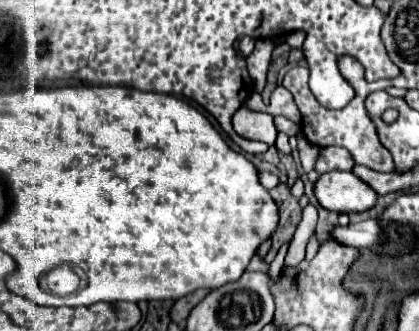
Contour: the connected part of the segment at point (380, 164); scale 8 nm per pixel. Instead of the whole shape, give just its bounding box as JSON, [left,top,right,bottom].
[283,66,394,172]

